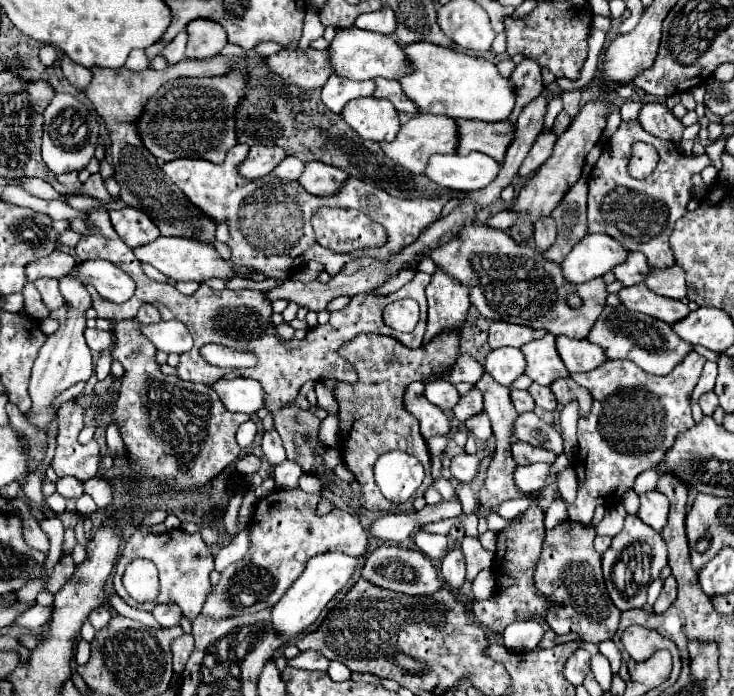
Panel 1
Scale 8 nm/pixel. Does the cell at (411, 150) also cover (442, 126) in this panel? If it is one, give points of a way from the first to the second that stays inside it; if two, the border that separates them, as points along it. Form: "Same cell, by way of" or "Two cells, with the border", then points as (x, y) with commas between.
Same cell, by way of (425, 136)

